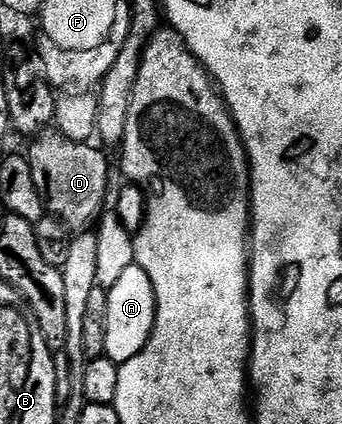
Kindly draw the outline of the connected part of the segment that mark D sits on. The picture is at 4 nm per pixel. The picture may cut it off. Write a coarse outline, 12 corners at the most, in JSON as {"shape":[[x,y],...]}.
{"shape":[[43,131],[25,156],[44,210],[90,230],[105,209],[107,157]]}

